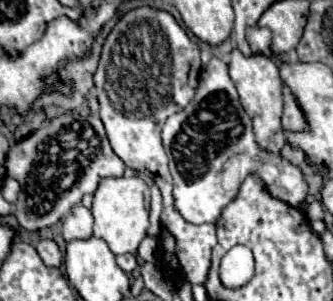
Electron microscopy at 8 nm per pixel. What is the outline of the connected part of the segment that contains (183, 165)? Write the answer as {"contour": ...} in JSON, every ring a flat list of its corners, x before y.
{"contour":[[217,57,203,67,193,101,181,113,167,119,161,137,165,151,169,151,173,205,183,219,193,225,215,223,249,173,257,173,265,181,269,193,277,195,277,199,293,207,307,203,309,187,303,171,281,155,257,147,251,121,243,111,235,85,229,77,229,67]]}

